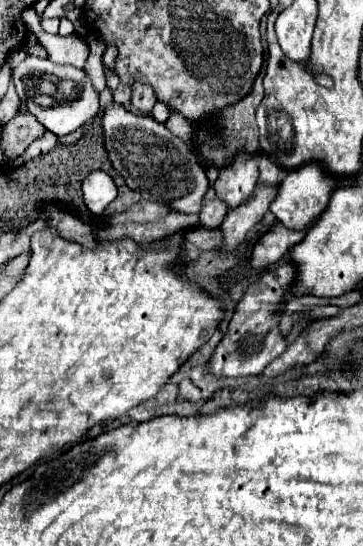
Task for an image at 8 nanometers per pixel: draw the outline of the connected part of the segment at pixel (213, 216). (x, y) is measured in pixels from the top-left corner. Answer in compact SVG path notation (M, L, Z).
M210 187L208 193L204 195L202 209L198 213L198 217L200 217L198 225L204 229L216 229L220 225L220 221L226 217L226 213L228 213L228 207L214 195L214 189Z

